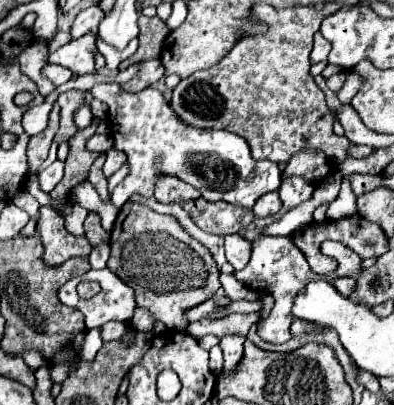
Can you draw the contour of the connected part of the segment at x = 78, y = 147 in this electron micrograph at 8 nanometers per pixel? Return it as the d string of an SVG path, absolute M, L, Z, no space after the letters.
M96 118L92 122L90 128L86 130L80 130L76 132L72 138L70 138L70 154L66 158L66 172L64 172L64 178L62 182L52 190L50 198L52 200L70 200L70 194L72 190L88 180L88 172L90 172L90 166L94 164L94 160L100 156L100 152L90 152L86 150L86 142L88 138L96 132Z

